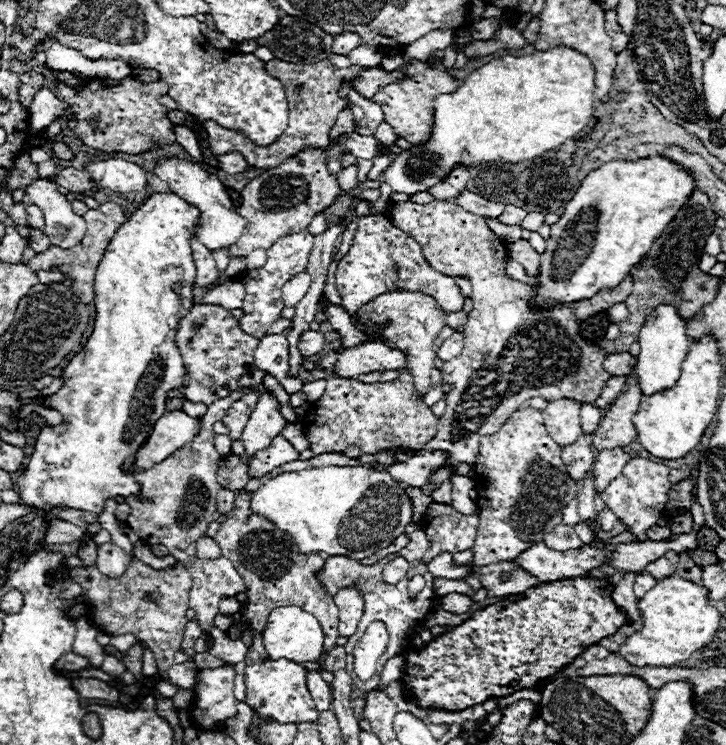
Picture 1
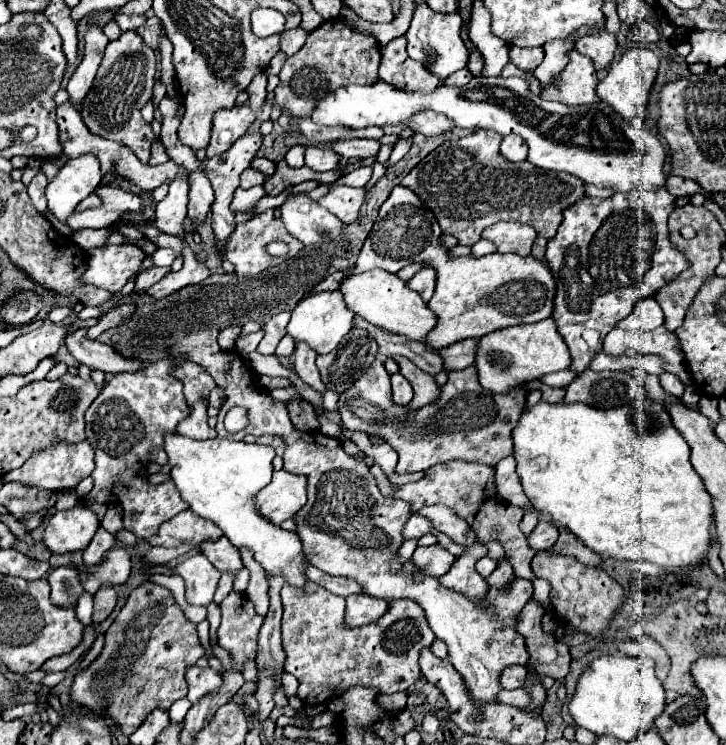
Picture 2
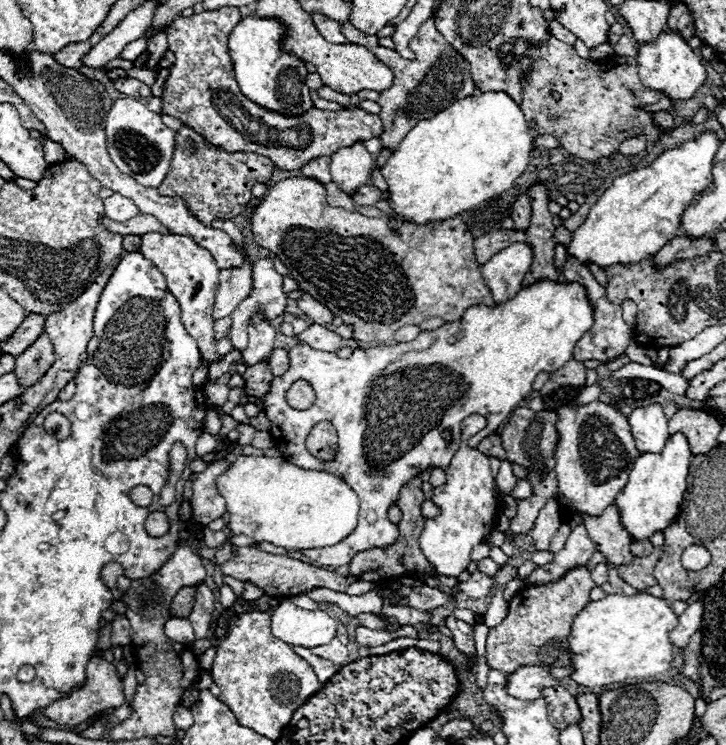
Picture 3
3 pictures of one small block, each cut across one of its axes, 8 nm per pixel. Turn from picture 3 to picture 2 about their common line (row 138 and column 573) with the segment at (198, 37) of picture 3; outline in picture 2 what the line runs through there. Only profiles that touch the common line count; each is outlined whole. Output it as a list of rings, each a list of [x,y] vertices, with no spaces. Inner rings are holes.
[[[660,188],[658,192],[632,190],[628,194],[614,194],[614,198],[582,198],[574,206],[564,210],[564,220],[558,228],[554,240],[548,242],[546,262],[552,268],[552,276],[556,278],[556,298],[554,298],[554,322],[558,332],[566,340],[572,354],[572,370],[582,374],[596,352],[602,350],[604,336],[626,318],[636,302],[644,296],[654,296],[662,286],[674,280],[682,270],[688,268],[688,260],[682,252],[678,252],[668,238],[668,216],[674,210],[674,196]]]

